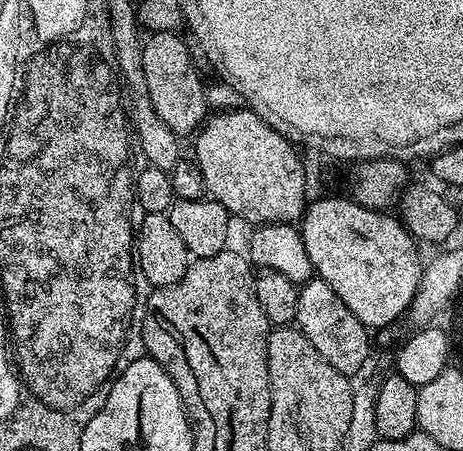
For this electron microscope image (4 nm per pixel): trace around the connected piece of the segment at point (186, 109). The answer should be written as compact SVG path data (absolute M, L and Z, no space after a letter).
M177 31L151 32L145 37L142 53L149 97L160 120L179 138L197 133L208 116L207 85L202 84L202 76L194 65L196 56L191 45Z

